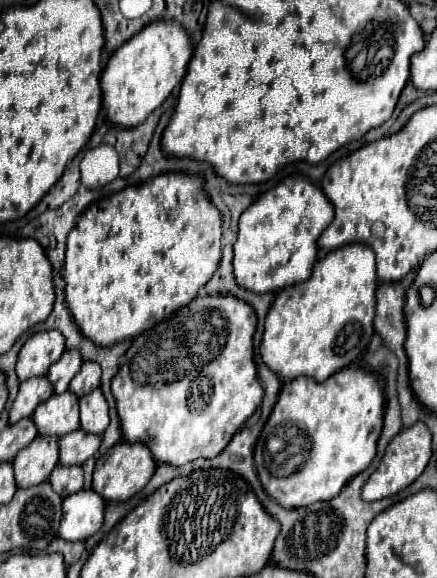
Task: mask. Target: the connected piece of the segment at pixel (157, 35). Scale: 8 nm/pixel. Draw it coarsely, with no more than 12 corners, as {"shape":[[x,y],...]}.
{"shape":[[158,20],[102,72],[110,122],[142,124],[182,82],[192,42]]}

